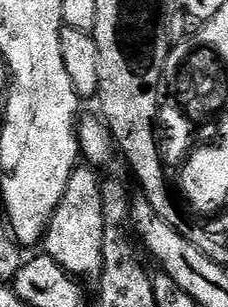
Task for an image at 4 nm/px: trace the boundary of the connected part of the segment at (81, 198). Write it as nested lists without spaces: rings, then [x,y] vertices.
[[[89,165],[74,168],[64,189],[64,197],[56,213],[52,213],[44,240],[45,254],[54,258],[56,265],[72,276],[91,281],[102,274],[102,243],[106,240],[108,226],[106,214],[102,211],[102,183],[98,175],[99,172]]]

